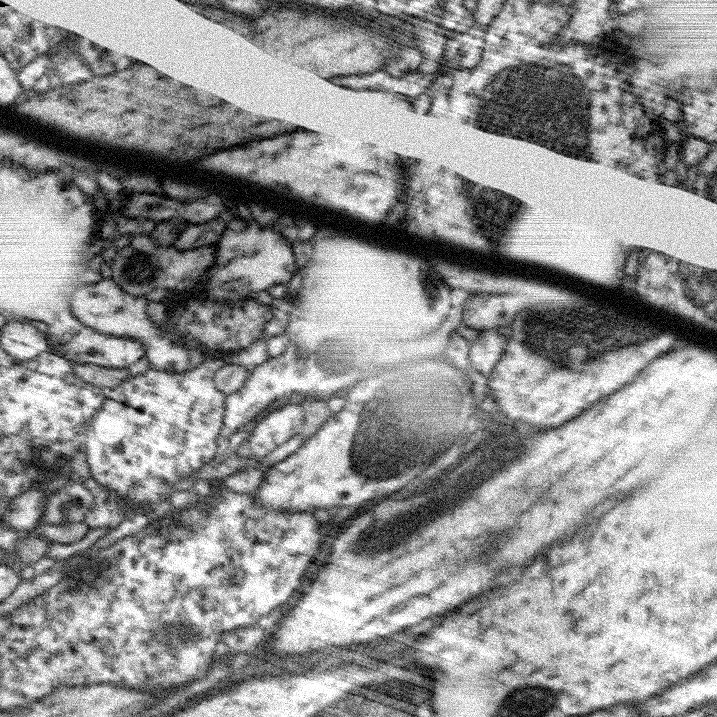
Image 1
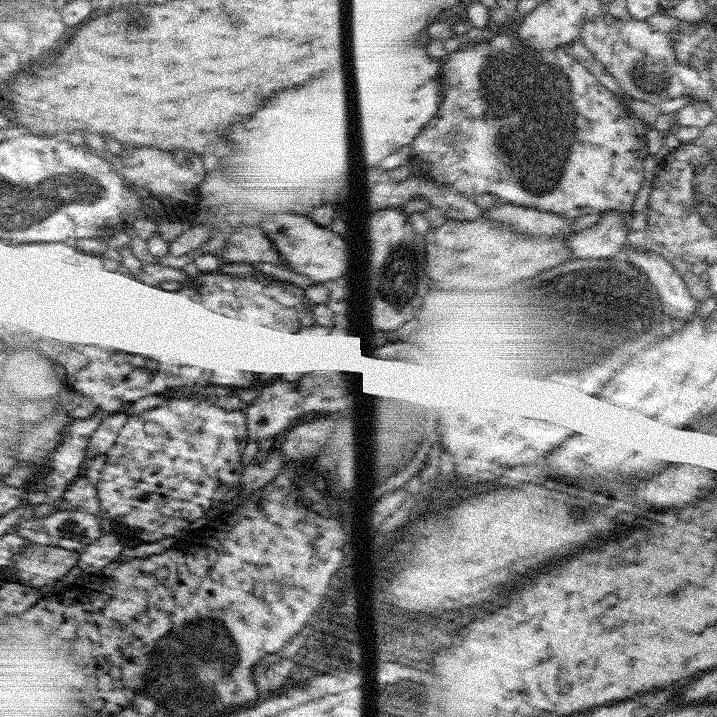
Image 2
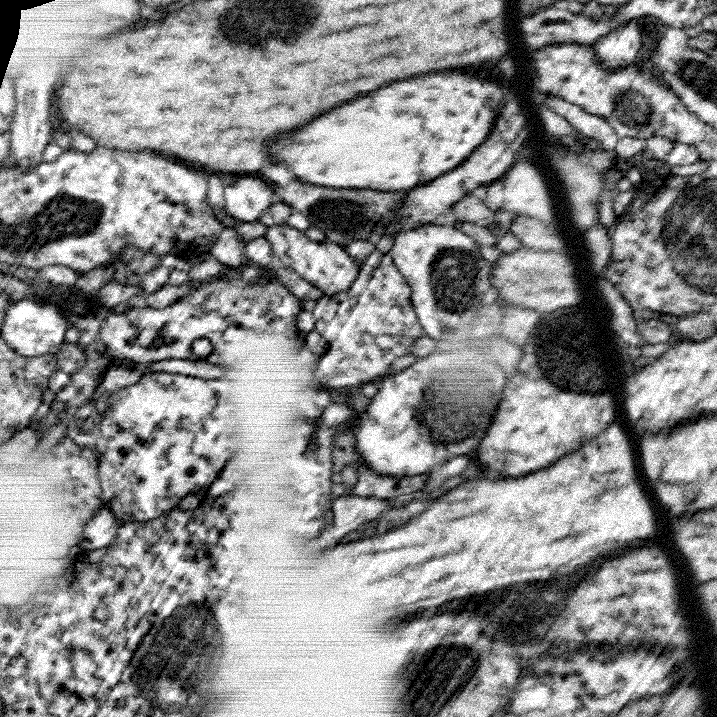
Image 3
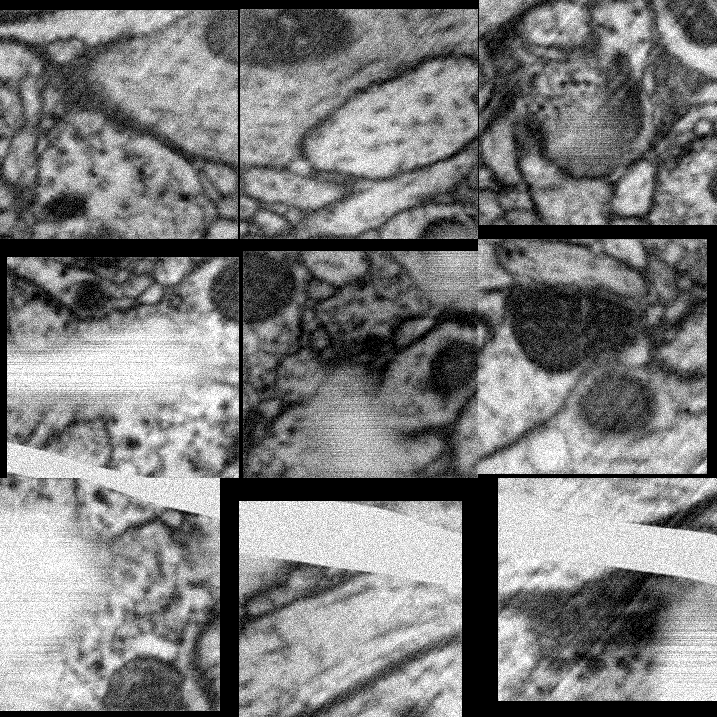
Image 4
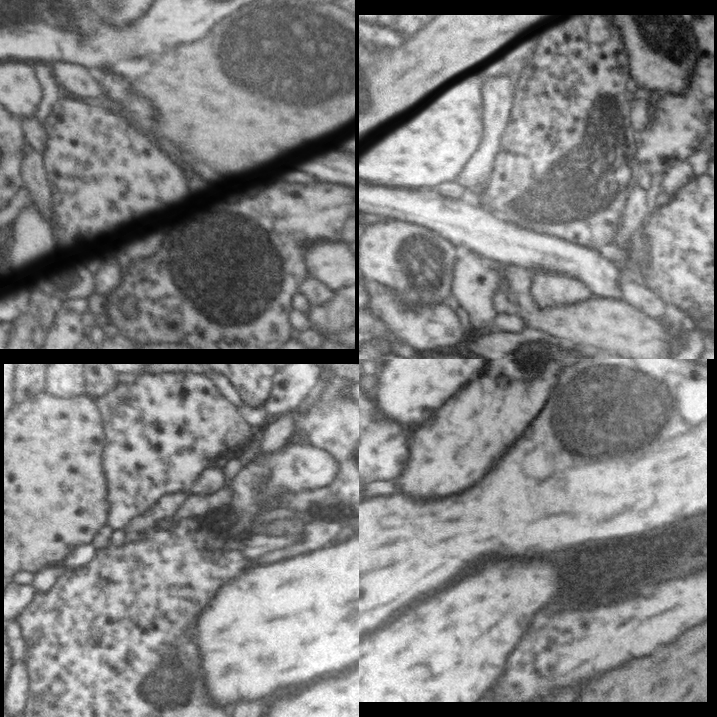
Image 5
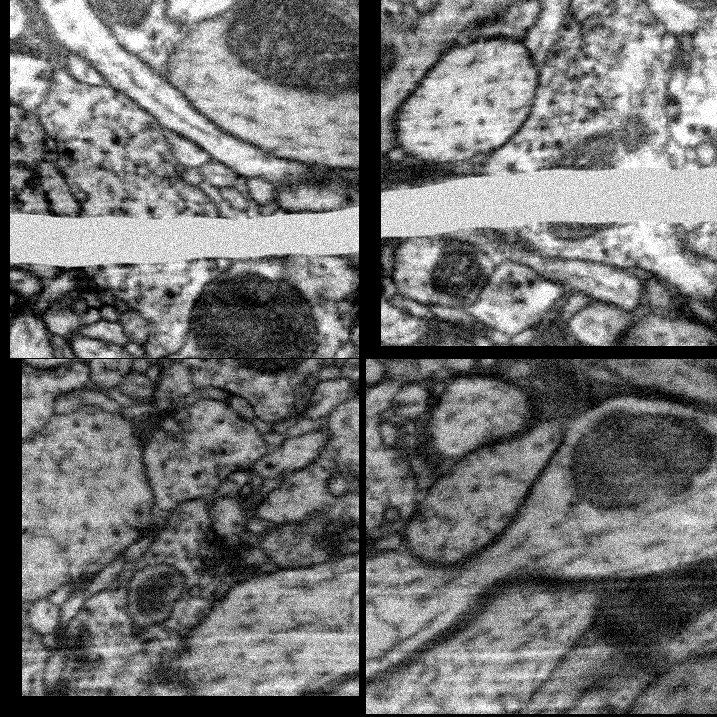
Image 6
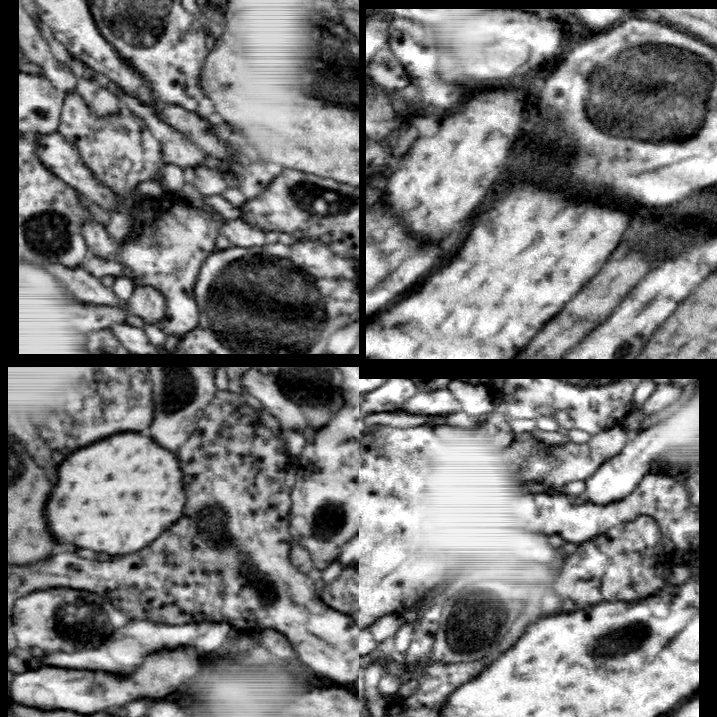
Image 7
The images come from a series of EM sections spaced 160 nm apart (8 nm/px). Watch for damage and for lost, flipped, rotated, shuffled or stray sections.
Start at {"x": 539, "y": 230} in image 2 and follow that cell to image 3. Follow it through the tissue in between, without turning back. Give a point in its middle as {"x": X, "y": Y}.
{"x": 537, "y": 236}

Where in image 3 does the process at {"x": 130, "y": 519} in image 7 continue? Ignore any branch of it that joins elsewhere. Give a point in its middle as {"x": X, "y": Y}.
{"x": 410, "y": 133}

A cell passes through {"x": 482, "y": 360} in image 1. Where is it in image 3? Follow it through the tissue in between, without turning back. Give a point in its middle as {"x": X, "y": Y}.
{"x": 517, "y": 322}

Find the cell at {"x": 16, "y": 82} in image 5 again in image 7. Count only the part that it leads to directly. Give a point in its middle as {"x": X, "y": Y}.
{"x": 31, "y": 105}

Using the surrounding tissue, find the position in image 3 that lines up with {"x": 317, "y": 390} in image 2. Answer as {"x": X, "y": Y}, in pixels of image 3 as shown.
{"x": 313, "y": 369}

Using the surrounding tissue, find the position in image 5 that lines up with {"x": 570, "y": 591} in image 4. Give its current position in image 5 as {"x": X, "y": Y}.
{"x": 541, "y": 562}

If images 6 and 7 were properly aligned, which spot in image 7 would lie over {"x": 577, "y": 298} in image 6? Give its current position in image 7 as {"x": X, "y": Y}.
{"x": 203, "y": 653}

